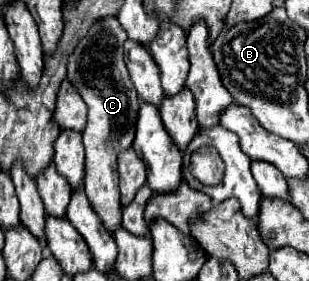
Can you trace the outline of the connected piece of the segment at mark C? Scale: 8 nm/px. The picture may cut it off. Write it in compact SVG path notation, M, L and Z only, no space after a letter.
M101 18L89 28L89 34L77 42L77 50L73 50L69 58L69 80L81 94L83 102L87 104L87 126L83 130L83 144L85 144L85 194L91 200L95 212L103 220L105 228L113 232L121 224L121 202L117 190L117 156L121 150L127 150L135 138L137 126L137 112L139 112L139 98L133 90L133 82L127 74L123 62L123 44L127 40L125 28L117 22L117 18Z

